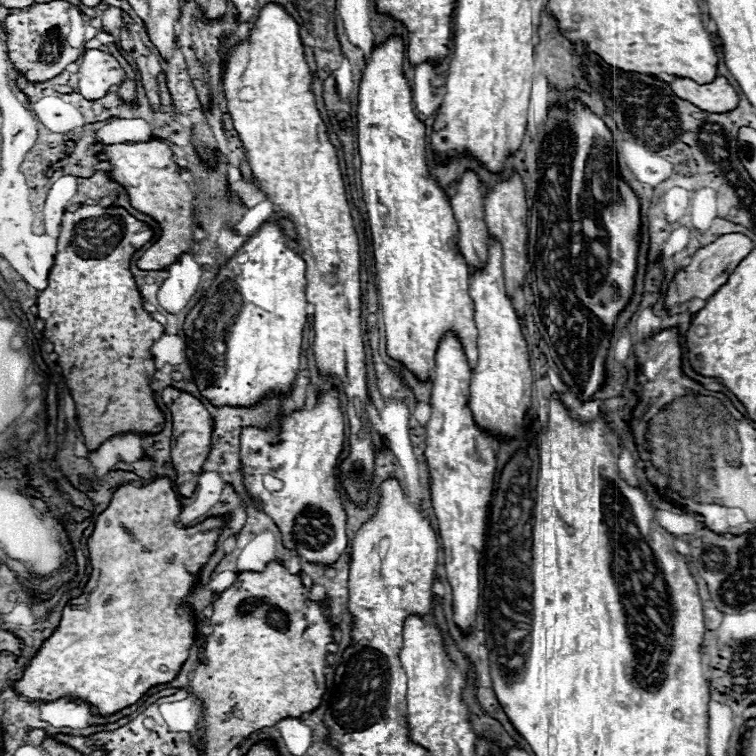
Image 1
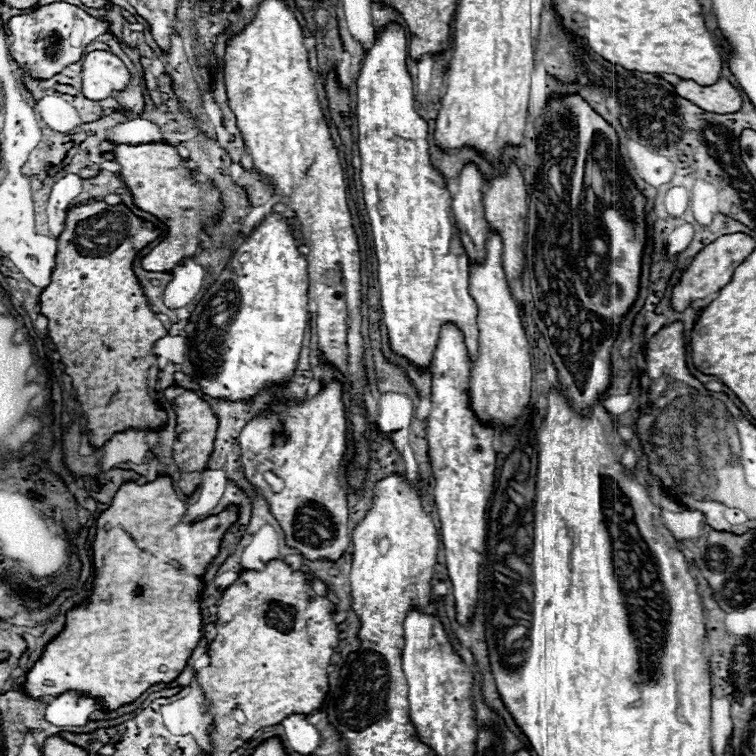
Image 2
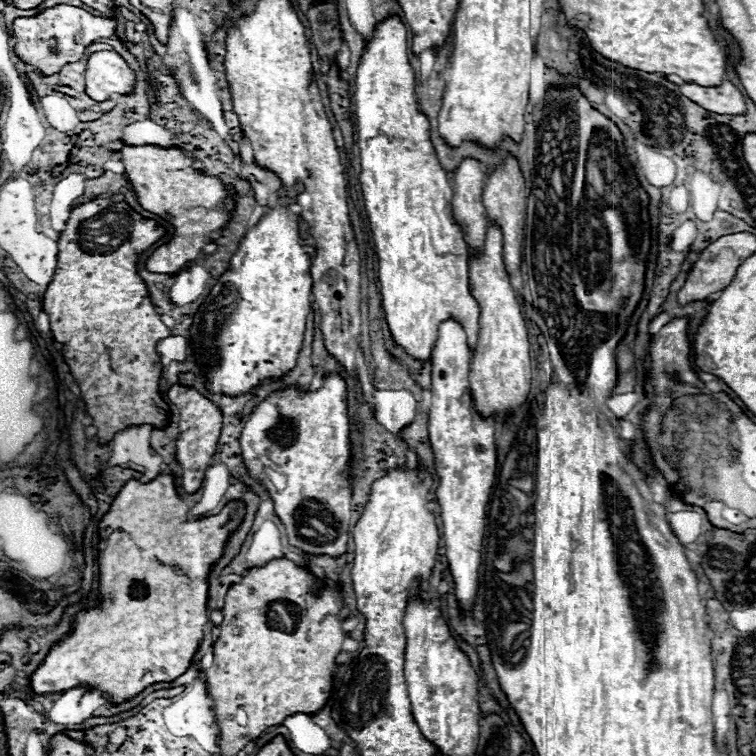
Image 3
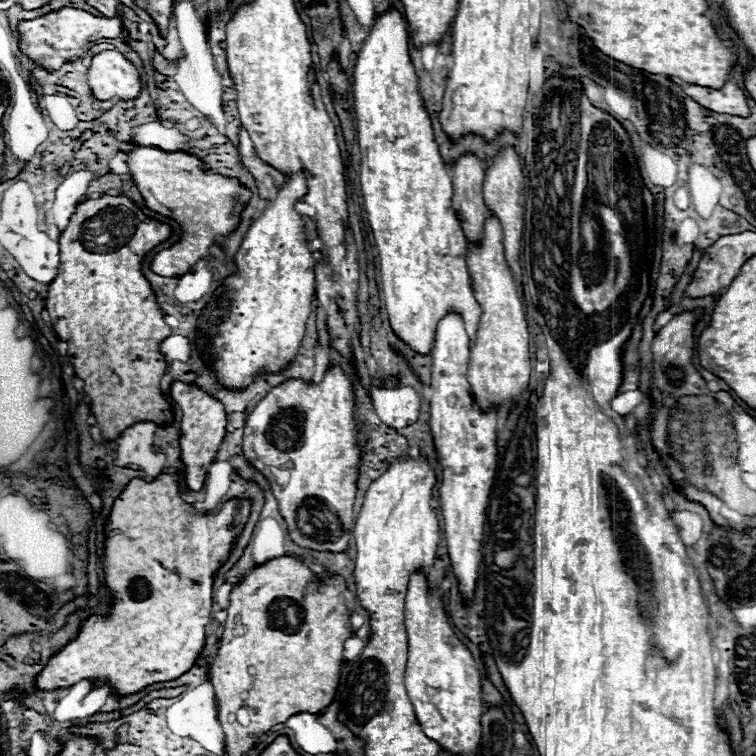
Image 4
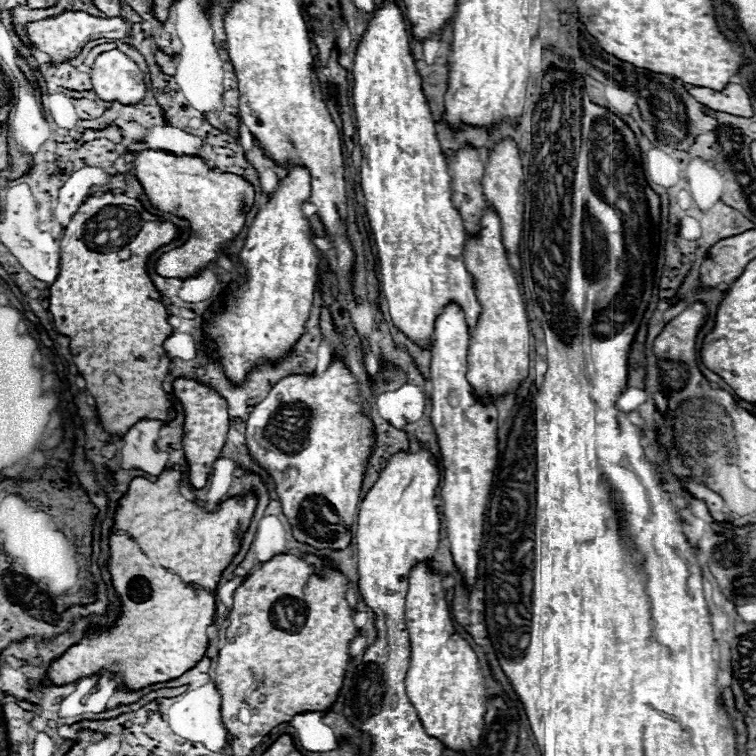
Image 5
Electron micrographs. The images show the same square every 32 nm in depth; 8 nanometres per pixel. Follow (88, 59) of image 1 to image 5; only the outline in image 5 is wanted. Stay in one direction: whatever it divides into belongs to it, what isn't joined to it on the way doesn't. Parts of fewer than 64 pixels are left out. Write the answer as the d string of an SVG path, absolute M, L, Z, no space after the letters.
M120 50L102 52L90 72L92 90L100 100L118 100L122 104L138 102L144 92L144 74L140 68Z

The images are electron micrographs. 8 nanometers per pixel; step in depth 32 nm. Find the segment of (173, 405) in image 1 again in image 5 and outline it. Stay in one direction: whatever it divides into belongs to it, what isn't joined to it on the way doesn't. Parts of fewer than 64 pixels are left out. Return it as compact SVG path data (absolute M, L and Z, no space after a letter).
M174 380L172 394L184 408L184 436L182 436L182 446L184 446L184 458L188 462L188 480L192 488L202 488L206 486L208 474L214 466L214 462L220 456L220 450L226 442L228 426L230 426L230 416L226 402L210 388L198 384L196 380Z

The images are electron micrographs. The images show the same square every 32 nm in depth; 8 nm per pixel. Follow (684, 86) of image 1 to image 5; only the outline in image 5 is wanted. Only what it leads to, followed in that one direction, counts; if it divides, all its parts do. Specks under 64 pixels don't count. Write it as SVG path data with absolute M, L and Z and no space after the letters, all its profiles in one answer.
M728 84L724 90L710 90L702 86L686 86L688 94L696 98L700 104L718 110L718 112L728 112L728 114L738 114L744 118L750 118L754 114L750 106L750 94L746 92L744 86L740 84Z

